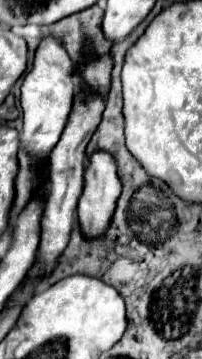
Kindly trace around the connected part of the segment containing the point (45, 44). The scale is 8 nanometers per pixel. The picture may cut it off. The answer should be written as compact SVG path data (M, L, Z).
M45 36L41 38L33 68L25 74L21 84L21 108L23 108L23 148L33 154L39 160L47 160L49 152L57 144L57 138L61 136L61 130L65 128L65 122L69 118L69 110L73 104L75 94L75 82L73 82L73 70L75 64L71 62L61 38L57 36Z

